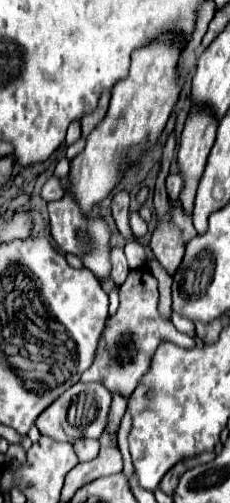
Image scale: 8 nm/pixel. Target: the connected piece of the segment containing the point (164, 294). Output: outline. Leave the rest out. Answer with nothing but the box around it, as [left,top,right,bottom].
[147,261,171,319]

